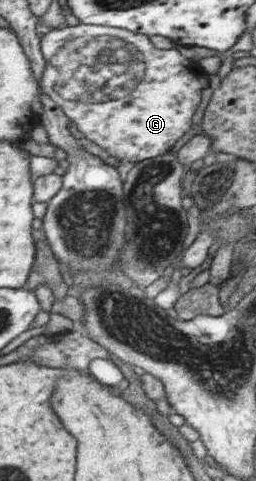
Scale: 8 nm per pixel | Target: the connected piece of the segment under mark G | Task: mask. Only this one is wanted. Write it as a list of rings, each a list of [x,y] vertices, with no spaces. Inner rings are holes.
[[[78,24],[76,26],[64,25],[46,33],[41,38],[40,47],[46,63],[39,84],[42,90],[56,102],[56,105],[61,107],[64,115],[68,117],[70,124],[73,125],[73,131],[76,135],[86,137],[86,143],[95,151],[100,152],[102,155],[117,157],[125,164],[132,161],[139,163],[147,159],[158,158],[159,155],[171,152],[180,143],[180,138],[191,129],[192,117],[194,117],[194,113],[196,113],[196,109],[200,105],[202,89],[209,87],[208,73],[196,60],[182,56],[178,52],[177,47],[158,49],[152,45],[148,37],[142,37],[140,33],[132,33],[132,31],[122,28],[108,26],[94,27],[86,24]]]

